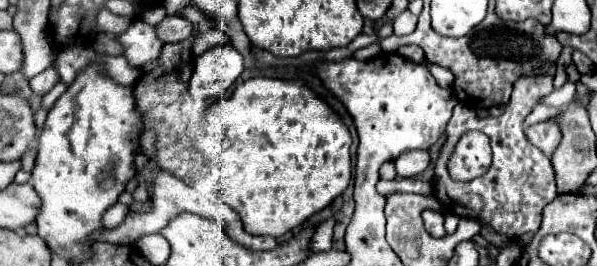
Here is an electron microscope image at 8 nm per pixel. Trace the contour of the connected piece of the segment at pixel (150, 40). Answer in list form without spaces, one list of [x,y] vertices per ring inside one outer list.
[[[144,21],[133,22],[117,39],[125,47],[125,59],[133,67],[143,67],[157,59],[163,49],[163,43],[155,35],[155,28]]]

